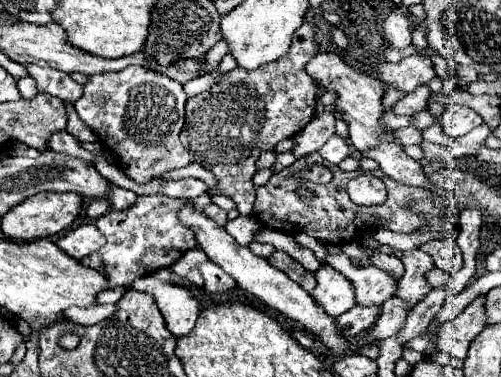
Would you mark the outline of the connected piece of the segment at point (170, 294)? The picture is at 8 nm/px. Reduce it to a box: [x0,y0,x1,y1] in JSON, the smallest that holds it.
[131,276,199,338]

